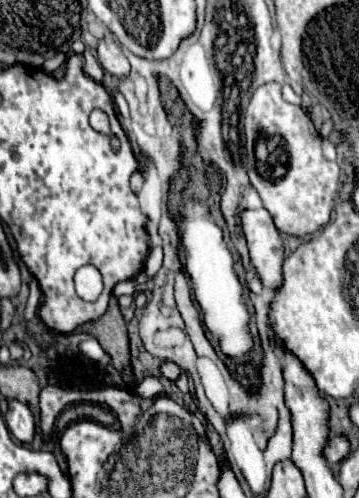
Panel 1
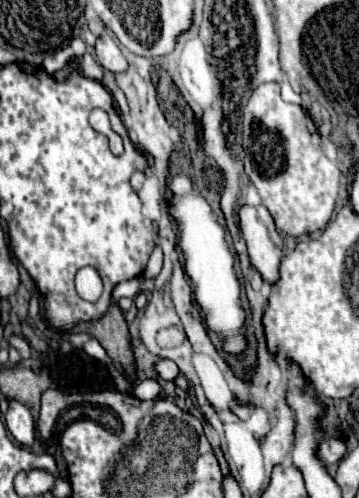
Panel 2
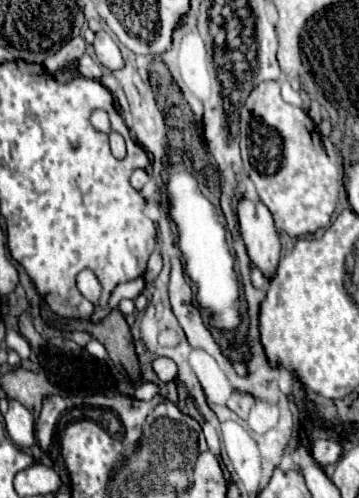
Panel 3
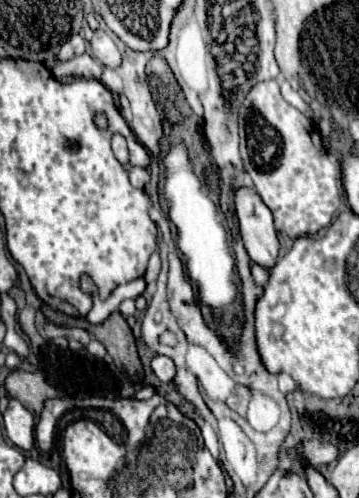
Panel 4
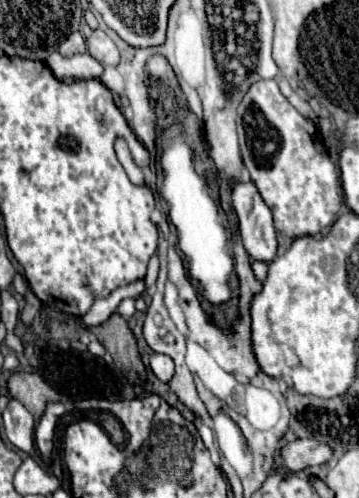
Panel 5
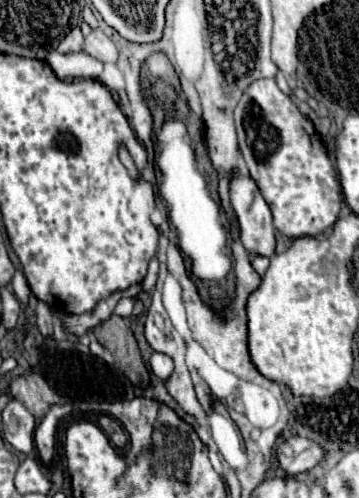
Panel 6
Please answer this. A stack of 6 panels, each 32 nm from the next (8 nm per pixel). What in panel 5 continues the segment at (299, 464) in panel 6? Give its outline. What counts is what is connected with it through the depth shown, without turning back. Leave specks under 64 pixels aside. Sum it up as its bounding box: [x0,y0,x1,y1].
[282,438,332,474]

